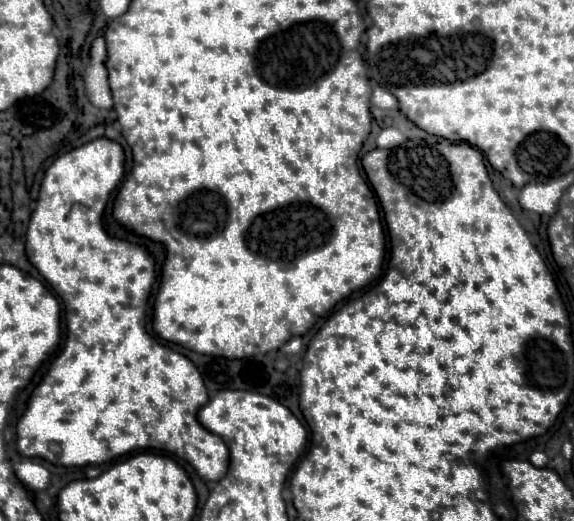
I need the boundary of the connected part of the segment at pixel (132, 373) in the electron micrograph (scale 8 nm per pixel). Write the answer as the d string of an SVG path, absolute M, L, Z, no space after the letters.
M95 138L93 142L87 142L63 156L59 156L45 172L45 178L41 182L41 190L39 190L39 200L37 200L37 208L31 216L31 222L29 222L29 228L27 228L27 258L33 266L37 266L37 270L43 274L43 278L53 286L53 290L61 296L63 304L65 304L65 314L67 314L67 338L65 338L65 344L59 352L59 356L53 360L49 372L43 376L41 384L33 390L31 398L29 398L29 404L27 404L27 410L25 414L21 416L21 420L17 422L17 448L23 456L27 458L43 458L47 462L53 462L53 464L59 464L59 466L89 466L89 464L103 464L103 462L109 462L109 460L115 460L115 458L121 458L125 454L131 454L131 452L137 452L137 450L161 450L161 452L167 452L167 454L173 454L177 458L183 458L185 462L189 462L197 474L203 478L203 480L221 480L229 468L229 448L225 446L225 442L205 430L199 422L197 422L197 410L201 406L205 406L209 402L209 396L207 396L207 388L203 384L203 378L197 370L197 366L185 358L183 354L171 350L169 346L163 346L159 344L155 338L151 338L147 334L147 330L143 328L143 322L145 320L145 310L147 310L147 300L151 296L151 288L155 284L155 258L151 256L151 252L143 246L143 244L135 244L135 242L129 242L129 240L119 240L115 236L111 236L103 224L103 214L105 214L105 208L107 208L107 202L111 200L115 188L119 186L119 182L123 180L123 174L125 174L125 152L121 148L121 144L117 144L115 140L109 140L109 138Z

